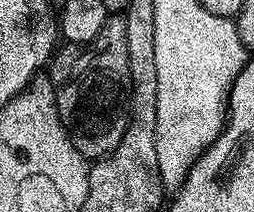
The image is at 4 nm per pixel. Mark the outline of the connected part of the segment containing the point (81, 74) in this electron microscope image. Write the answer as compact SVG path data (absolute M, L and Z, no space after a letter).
M124 16L105 18L103 31L69 65L69 74L56 86L57 110L71 143L86 159L107 156L123 137L129 121L129 68L127 67L127 27Z

